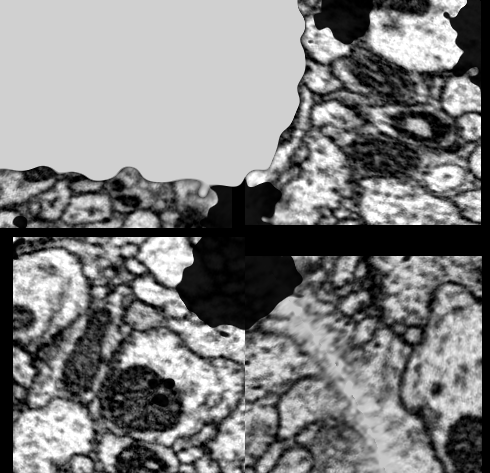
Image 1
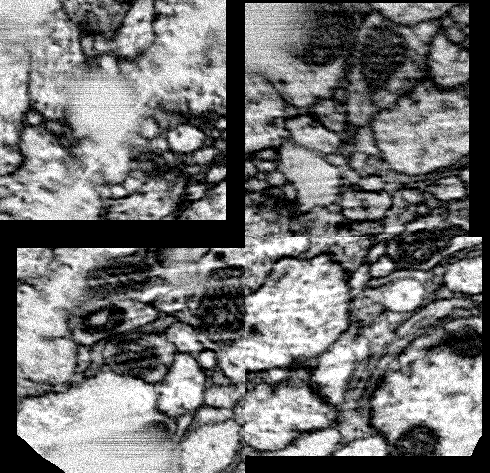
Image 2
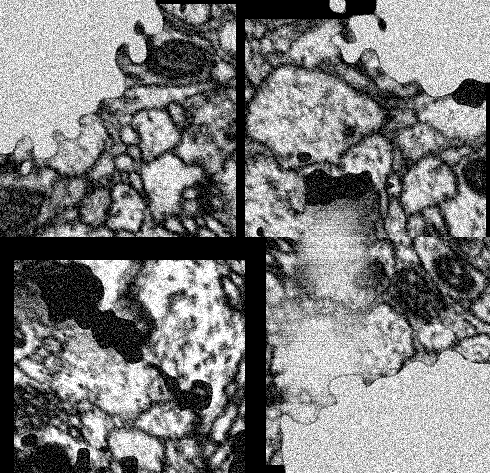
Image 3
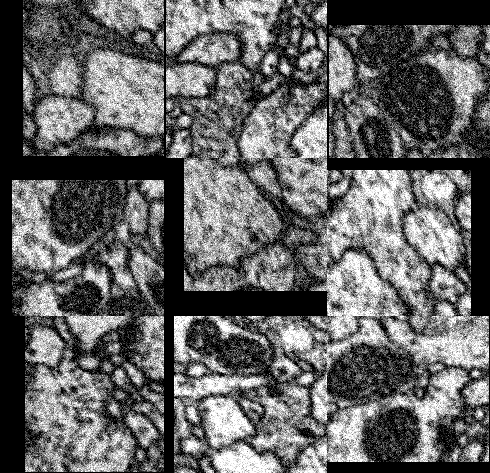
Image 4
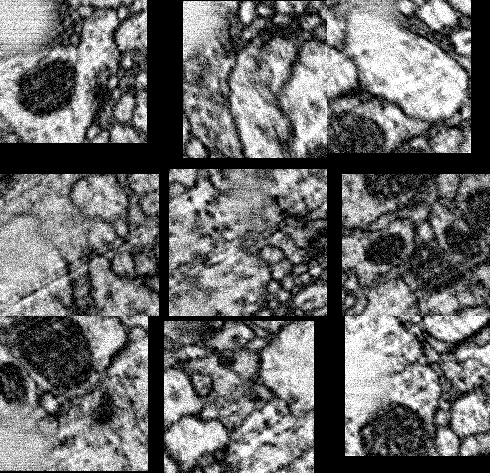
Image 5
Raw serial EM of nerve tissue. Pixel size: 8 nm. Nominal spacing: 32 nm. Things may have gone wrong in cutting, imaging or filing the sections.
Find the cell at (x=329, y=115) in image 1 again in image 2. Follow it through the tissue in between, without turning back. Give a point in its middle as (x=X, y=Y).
(x=175, y=300)

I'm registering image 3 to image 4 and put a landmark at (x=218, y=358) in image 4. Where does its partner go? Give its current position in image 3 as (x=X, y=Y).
(x=154, y=66)

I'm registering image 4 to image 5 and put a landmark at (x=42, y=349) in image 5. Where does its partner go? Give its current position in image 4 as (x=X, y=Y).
(x=406, y=100)

